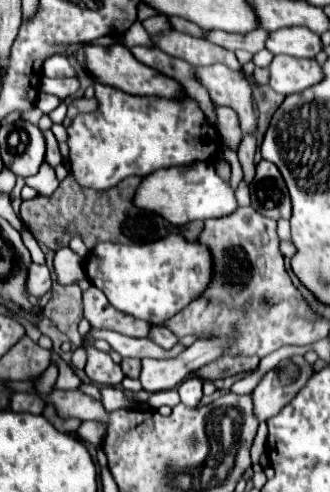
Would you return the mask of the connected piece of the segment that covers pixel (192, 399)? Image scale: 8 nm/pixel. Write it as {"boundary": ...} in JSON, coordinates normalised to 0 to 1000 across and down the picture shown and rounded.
{"boundary":[[[594,764],[564,768],[564,772],[545,780],[539,801],[545,801],[545,809],[552,809],[552,821],[564,821],[564,825],[576,825],[576,829],[600,825],[600,817],[606,817],[606,809],[612,809],[612,768],[594,768]]]}

